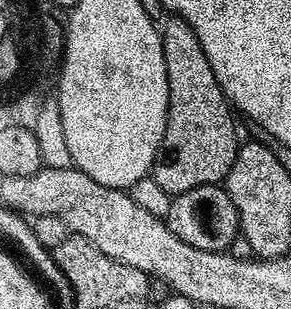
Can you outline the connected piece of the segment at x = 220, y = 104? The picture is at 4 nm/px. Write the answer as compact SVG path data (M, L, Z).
M172 16L167 20L169 22L162 26L162 37L168 81L168 119L160 141L160 153L152 164L150 176L158 180L162 192L175 196L190 192L199 186L215 186L223 183L230 168L236 163L238 141L236 142L236 126L232 123L233 111L230 109L230 103L220 90L218 80L198 44L198 36L194 36L192 29L180 18Z

